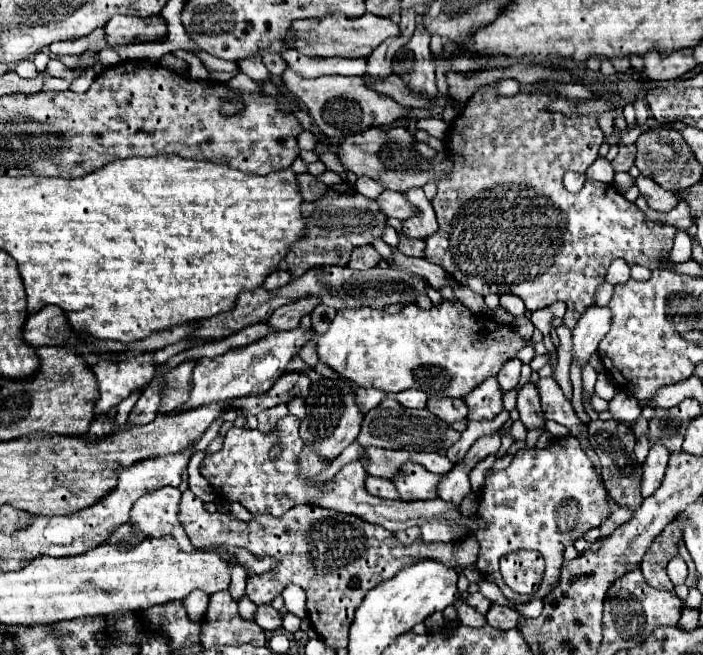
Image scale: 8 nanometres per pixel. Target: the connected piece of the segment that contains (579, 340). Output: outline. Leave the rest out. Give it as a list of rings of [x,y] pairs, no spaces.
[[[591,306],[583,314],[583,318],[573,328],[573,348],[571,358],[577,366],[585,366],[589,362],[589,356],[597,350],[599,340],[603,334],[607,334],[611,324],[611,312],[607,308]]]

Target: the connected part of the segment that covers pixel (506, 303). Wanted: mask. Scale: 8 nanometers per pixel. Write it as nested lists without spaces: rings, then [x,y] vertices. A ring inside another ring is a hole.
[[[511,294],[501,296],[501,306],[503,306],[509,314],[513,314],[513,316],[521,316],[521,314],[525,314],[526,311],[523,301],[519,300],[517,296],[511,296]]]

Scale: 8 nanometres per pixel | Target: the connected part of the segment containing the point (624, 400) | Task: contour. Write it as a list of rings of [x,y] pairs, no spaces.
[[[619,391],[609,402],[608,412],[615,420],[631,423],[639,418],[642,407],[633,395],[624,392]]]

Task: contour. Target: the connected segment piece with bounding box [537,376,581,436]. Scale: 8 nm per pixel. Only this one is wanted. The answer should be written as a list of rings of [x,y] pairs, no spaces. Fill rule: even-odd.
[[[539,378],[537,382],[537,390],[541,396],[541,408],[545,414],[545,420],[555,420],[559,424],[563,424],[573,436],[579,436],[581,432],[581,422],[577,418],[577,414],[573,412],[571,402],[563,396],[559,384],[555,382],[555,378]]]

